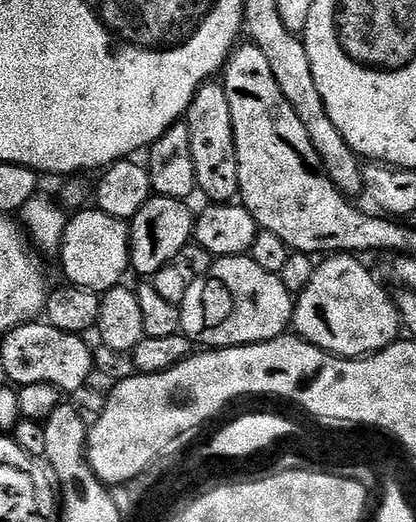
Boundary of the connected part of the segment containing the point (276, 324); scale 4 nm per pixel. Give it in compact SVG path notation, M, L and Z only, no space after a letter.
M249 255L218 257L211 263L214 264L199 279L191 281L186 296L180 299L181 334L191 344L206 349L243 347L275 339L291 330L296 299L282 283L281 275L260 269Z

